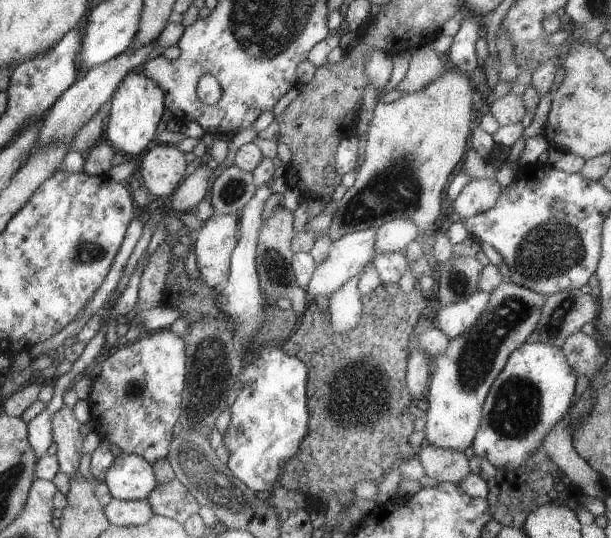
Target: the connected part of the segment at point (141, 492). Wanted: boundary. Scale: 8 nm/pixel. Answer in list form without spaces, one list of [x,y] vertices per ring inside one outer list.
[[[120,454],[109,466],[103,482],[112,498],[138,500],[156,486],[152,464],[135,454]]]

